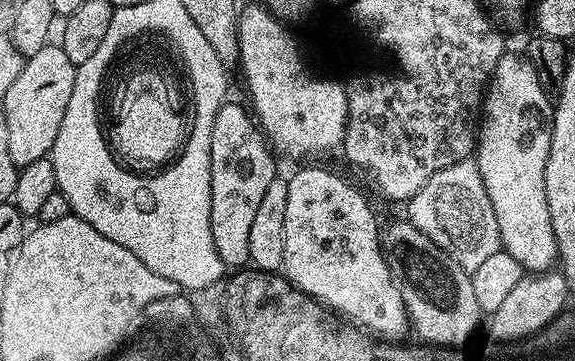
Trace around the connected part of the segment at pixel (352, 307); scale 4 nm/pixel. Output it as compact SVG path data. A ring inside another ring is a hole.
M304 165L301 171L296 171L293 175L289 174L287 176L288 181L288 188L286 189L286 257L284 258L284 265L282 268L283 274L288 278L291 283L296 286L296 288L300 291L304 291L307 295L311 295L313 299L321 302L324 304L325 307L339 313L345 320L351 321L355 326L371 333L373 336L379 337L381 340L384 341L400 341L403 340L405 337L404 334L409 334L410 331L410 324L408 322L408 314L406 313L406 309L404 308L404 302L402 301L402 297L400 296L400 290L398 289L398 285L394 281L394 277L390 273L390 269L386 265L386 261L384 260L384 254L382 253L382 249L380 248L380 232L381 228L379 226L376 227L376 215L372 212L372 207L368 204L368 199L366 196L363 195L362 192L359 191L356 187L344 187L344 179L340 175L335 175L332 171L327 171L324 167L316 167L320 165Z

